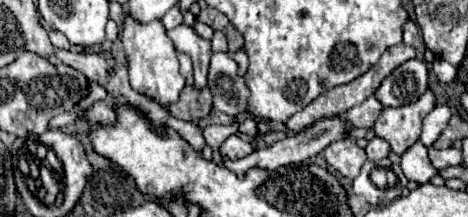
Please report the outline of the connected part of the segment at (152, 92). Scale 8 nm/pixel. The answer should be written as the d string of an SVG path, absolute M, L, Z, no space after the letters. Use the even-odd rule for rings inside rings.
M126 17L122 25L122 45L124 45L128 69L130 69L130 85L134 87L134 91L146 95L148 99L160 103L166 109L172 103L176 103L186 81L178 71L176 49L168 39L164 25L160 21L138 23L132 17Z

